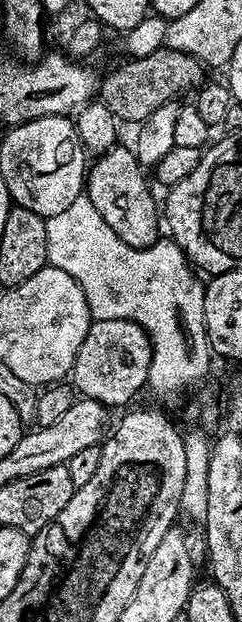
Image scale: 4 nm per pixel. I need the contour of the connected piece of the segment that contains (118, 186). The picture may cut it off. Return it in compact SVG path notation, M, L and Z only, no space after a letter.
M117 144L93 162L96 163L93 166L91 163L86 174L86 193L94 208L98 208L102 220L106 220L106 224L134 248L145 250L147 246L154 245L161 237L162 214L156 211L156 202L144 179L145 171L135 153L129 147L127 150L123 144Z

